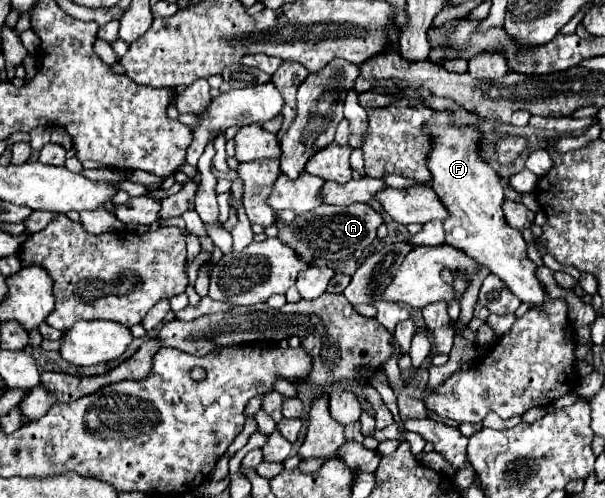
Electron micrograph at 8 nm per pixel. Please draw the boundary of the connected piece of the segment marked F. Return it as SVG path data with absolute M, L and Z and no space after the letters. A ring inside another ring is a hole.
M438 112L436 118L428 122L428 132L434 136L434 150L428 156L428 168L434 180L434 192L446 204L450 220L444 220L446 242L454 248L462 248L478 264L490 268L510 292L532 308L542 308L550 296L546 286L538 280L538 266L528 258L528 244L522 238L522 232L508 226L502 204L504 194L498 174L478 156L480 134L474 126L456 126L446 112Z

